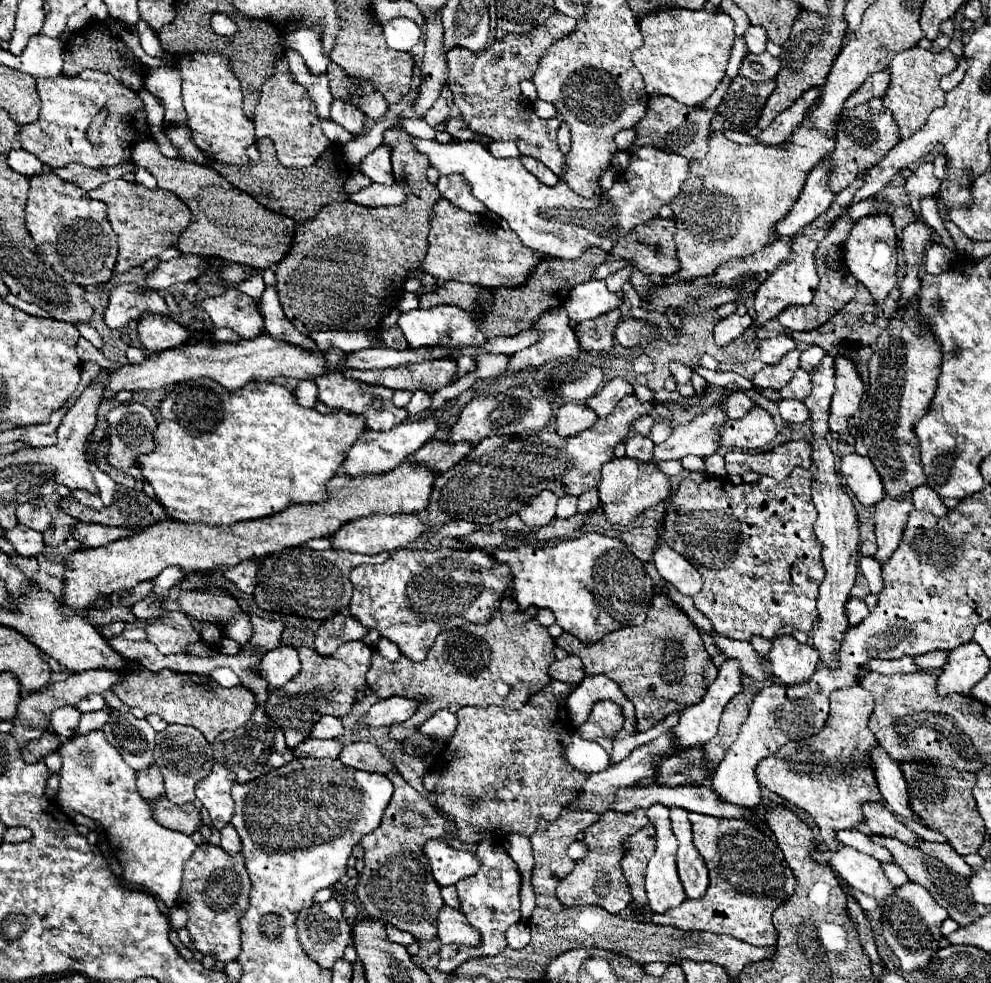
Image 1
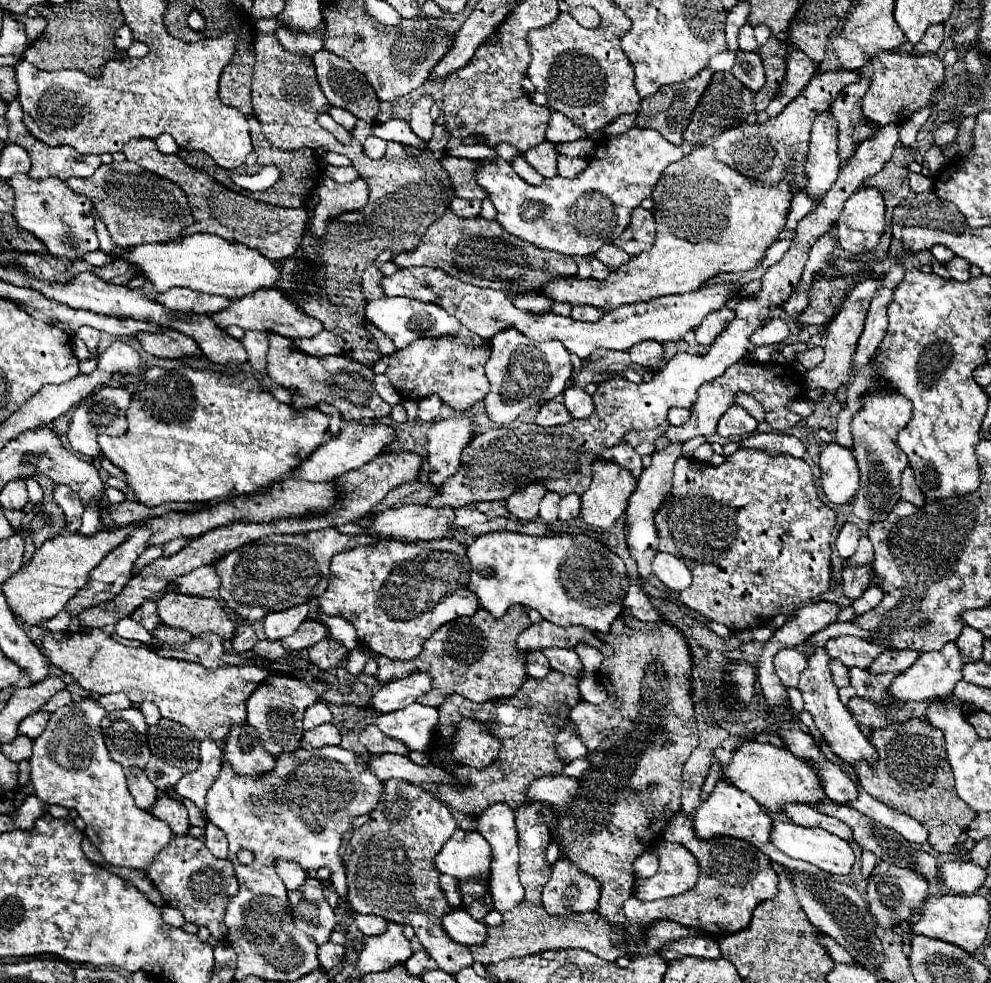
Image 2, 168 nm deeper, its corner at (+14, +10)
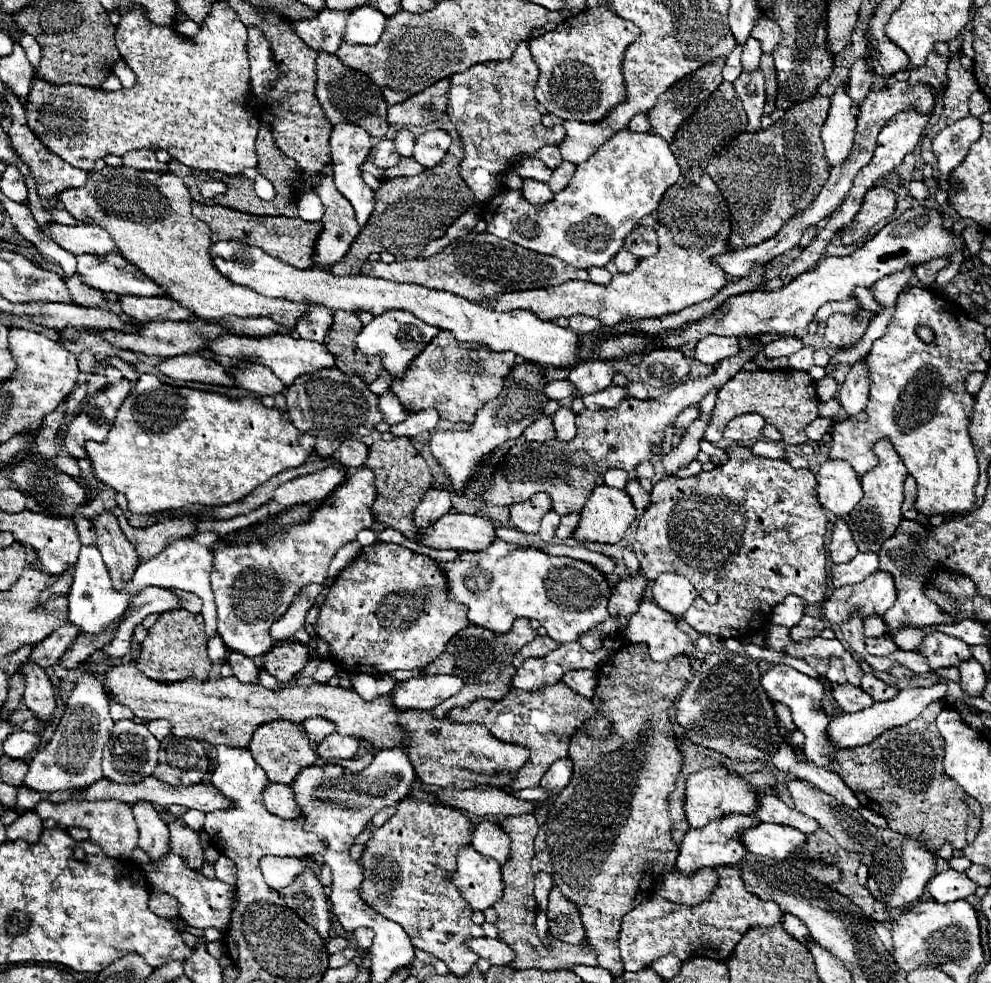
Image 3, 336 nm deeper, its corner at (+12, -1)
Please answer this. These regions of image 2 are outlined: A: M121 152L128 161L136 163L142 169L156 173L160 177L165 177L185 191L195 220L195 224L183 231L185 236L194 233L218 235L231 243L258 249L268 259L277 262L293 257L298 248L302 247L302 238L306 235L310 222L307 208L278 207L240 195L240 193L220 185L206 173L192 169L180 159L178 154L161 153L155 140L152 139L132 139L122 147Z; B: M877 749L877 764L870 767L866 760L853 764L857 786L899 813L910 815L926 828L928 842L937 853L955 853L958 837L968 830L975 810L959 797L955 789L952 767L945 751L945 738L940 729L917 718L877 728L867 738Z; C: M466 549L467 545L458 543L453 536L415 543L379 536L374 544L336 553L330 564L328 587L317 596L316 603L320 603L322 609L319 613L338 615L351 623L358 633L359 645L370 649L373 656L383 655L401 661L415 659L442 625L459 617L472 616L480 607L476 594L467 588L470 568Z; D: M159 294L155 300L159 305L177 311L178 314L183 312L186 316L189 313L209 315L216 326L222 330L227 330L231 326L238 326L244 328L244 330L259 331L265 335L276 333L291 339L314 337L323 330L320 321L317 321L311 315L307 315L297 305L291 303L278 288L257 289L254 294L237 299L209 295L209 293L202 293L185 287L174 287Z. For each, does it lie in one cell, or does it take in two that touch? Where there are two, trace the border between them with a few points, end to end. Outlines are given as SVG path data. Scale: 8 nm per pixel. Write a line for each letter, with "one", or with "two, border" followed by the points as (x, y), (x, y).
A: one
B: one
C: one
D: two, border (231, 299), (227, 306), (208, 314)

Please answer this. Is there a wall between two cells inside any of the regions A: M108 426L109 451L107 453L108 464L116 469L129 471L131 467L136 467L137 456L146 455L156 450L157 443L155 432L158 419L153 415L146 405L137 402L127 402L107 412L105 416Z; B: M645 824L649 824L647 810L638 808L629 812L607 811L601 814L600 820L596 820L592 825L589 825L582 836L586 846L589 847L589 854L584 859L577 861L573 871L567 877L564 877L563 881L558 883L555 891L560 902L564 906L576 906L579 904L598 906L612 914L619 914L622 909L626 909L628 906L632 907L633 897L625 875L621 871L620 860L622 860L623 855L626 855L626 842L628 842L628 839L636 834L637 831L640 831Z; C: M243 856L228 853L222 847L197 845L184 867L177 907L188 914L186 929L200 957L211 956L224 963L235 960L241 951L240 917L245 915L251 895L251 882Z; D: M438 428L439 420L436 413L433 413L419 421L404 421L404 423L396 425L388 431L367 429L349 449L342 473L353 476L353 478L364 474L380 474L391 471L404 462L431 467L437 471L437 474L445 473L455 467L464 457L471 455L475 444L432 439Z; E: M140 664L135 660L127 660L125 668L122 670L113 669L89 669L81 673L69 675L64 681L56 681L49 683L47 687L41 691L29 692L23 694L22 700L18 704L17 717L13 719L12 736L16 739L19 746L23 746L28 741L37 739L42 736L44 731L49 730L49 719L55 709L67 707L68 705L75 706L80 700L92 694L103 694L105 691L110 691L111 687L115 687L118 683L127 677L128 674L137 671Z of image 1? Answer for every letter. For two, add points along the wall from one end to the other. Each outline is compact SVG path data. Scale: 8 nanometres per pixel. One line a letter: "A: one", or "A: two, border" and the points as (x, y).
A: one
B: one
C: one
D: two, border (432, 439), (427, 440), (410, 454), (406, 459), (407, 461)
E: one

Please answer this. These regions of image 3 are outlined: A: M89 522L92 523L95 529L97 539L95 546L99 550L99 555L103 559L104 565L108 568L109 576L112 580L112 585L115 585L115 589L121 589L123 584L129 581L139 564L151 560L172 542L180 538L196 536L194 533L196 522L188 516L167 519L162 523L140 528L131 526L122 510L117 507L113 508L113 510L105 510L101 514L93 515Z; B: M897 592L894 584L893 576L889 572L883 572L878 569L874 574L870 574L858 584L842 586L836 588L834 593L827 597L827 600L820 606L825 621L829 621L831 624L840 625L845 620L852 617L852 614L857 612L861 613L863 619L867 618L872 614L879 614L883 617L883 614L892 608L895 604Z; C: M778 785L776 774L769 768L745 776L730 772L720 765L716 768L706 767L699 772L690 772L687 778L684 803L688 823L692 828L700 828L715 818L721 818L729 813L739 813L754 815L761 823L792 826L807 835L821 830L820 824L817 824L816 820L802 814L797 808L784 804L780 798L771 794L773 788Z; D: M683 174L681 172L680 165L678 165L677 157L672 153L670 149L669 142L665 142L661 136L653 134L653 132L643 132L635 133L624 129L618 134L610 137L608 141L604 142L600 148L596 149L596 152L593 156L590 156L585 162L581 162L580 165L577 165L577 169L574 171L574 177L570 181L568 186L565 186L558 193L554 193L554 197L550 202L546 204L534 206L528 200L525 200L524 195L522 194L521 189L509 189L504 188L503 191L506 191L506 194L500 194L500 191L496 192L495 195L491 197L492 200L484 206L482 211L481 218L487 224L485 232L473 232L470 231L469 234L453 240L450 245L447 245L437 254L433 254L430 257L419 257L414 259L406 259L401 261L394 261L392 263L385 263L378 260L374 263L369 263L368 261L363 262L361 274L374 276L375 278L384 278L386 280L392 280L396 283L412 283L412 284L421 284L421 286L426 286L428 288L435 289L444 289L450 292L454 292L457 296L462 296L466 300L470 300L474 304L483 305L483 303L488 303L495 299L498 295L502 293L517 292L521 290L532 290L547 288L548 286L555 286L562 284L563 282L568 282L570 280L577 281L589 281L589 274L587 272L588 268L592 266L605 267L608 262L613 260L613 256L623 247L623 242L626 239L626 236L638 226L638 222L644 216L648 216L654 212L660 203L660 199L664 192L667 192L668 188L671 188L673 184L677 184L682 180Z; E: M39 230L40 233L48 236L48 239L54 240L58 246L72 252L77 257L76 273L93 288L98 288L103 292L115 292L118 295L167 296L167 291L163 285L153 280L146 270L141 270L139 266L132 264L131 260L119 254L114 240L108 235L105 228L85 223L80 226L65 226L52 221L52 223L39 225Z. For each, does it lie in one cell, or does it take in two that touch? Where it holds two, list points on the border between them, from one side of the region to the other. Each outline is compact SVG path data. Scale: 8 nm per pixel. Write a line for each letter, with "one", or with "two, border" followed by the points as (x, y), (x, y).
A: two, border (113, 510), (119, 528), (133, 547), (139, 563)
B: one
C: two, border (770, 794), (762, 793), (759, 796), (759, 805), (754, 814)
D: two, border (485, 231), (497, 237), (514, 241), (527, 249), (553, 255), (573, 267), (586, 270)
E: two, border (117, 251), (114, 250), (103, 255), (79, 254), (76, 256)

